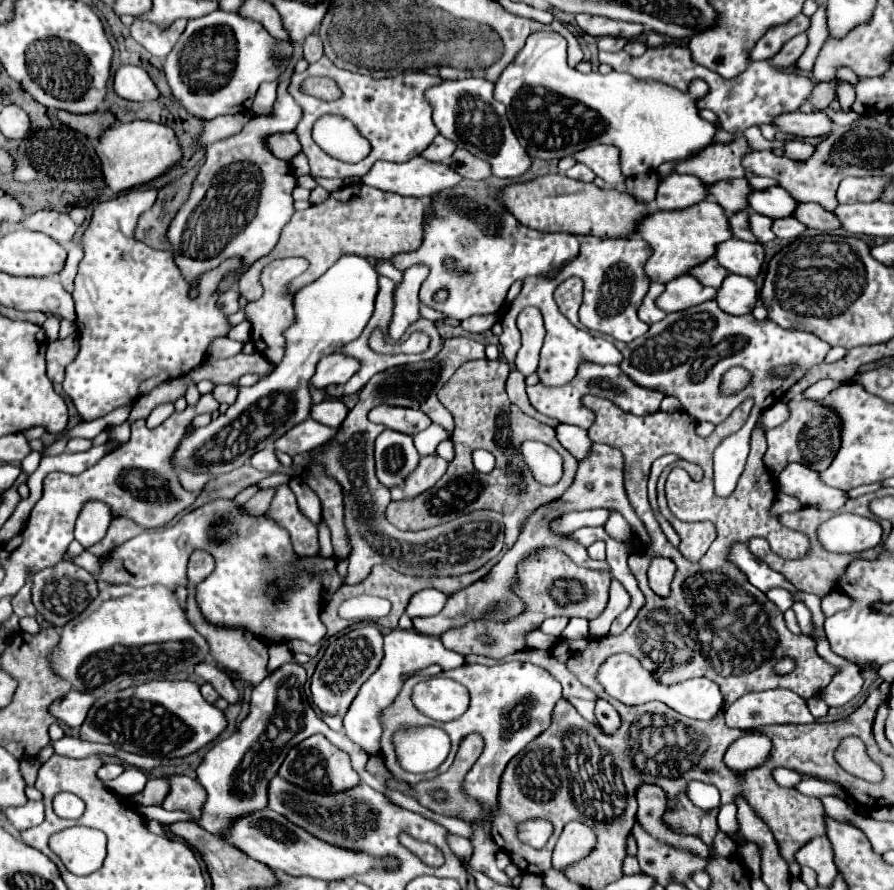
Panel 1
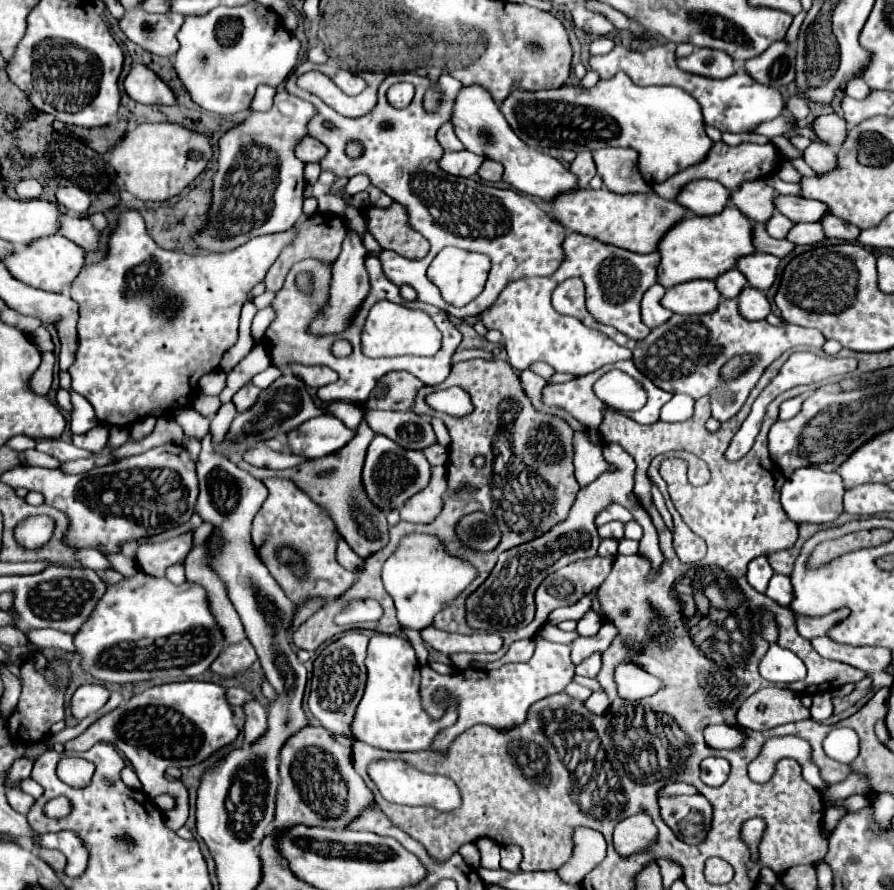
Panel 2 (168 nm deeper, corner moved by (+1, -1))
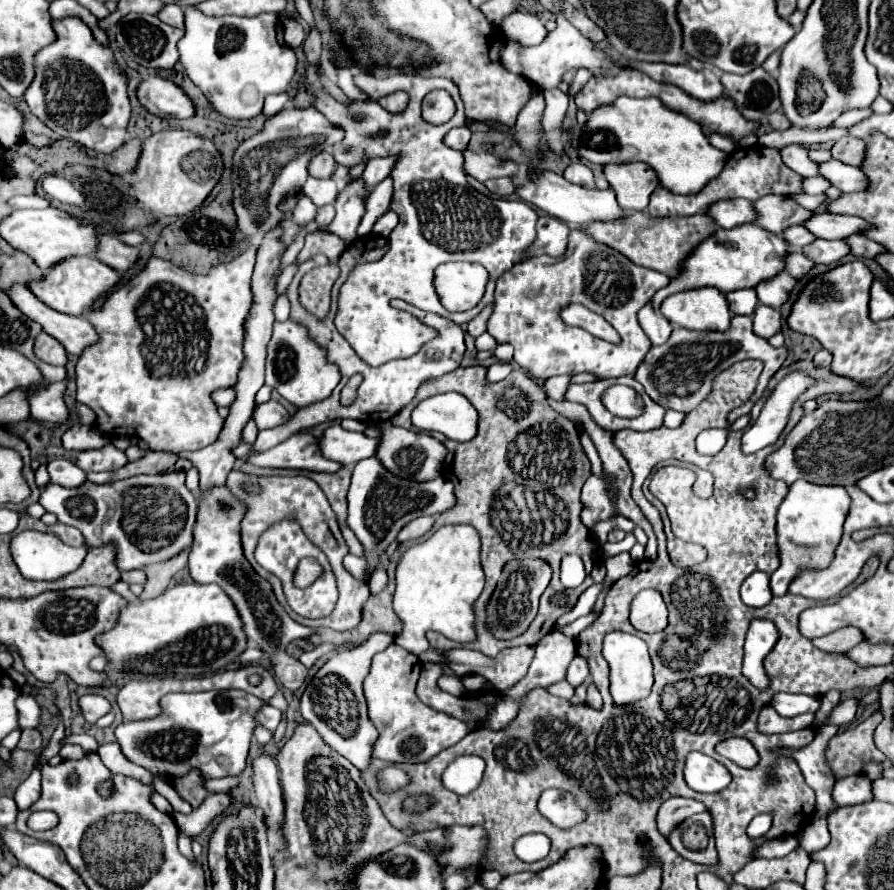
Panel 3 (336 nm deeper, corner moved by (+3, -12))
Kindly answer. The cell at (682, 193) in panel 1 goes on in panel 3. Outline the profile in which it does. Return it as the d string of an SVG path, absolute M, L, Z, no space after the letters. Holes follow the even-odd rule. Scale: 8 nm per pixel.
M720 200L712 202L708 208L708 216L716 222L718 228L734 228L738 224L746 224L754 220L754 208L748 200Z

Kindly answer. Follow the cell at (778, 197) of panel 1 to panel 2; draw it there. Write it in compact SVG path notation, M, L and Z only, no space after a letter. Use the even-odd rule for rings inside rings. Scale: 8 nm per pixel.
M778 195L774 199L780 213L784 213L788 219L794 219L794 223L818 223L828 215L828 205L804 199L796 195Z

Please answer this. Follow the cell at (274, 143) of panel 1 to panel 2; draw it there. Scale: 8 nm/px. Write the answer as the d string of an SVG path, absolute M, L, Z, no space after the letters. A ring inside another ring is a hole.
M306 137L302 143L298 143L296 147L296 157L304 163L320 163L324 159L324 155L328 153L326 145L322 145L318 139L314 137Z

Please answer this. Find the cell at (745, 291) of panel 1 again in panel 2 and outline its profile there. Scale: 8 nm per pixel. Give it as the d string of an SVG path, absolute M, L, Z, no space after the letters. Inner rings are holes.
M746 287L746 291L742 291L742 295L738 297L738 303L740 303L742 317L746 317L748 321L762 321L768 317L772 309L766 293L754 287Z

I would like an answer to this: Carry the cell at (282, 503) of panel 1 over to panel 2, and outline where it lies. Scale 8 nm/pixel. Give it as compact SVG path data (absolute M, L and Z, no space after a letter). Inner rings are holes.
M268 477L268 479L262 479L262 483L268 487L268 499L252 521L252 541L258 551L258 557L268 567L270 575L278 581L278 585L284 589L286 597L290 597L296 605L302 605L308 599L318 599L318 597L326 601L338 599L354 585L356 573L346 571L336 561L336 545L340 539L336 523L294 481L282 479L282 477ZM282 545L292 545L304 555L306 565L310 565L306 581L300 581L298 577L294 577L292 571L286 569L286 565L282 565L276 559L274 551Z

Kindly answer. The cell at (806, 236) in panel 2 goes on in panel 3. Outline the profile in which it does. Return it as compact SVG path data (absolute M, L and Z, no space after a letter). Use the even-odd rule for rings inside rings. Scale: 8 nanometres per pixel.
M816 240L808 246L802 248L802 252L816 264L838 264L844 256L848 256L848 246L844 244L844 240Z

